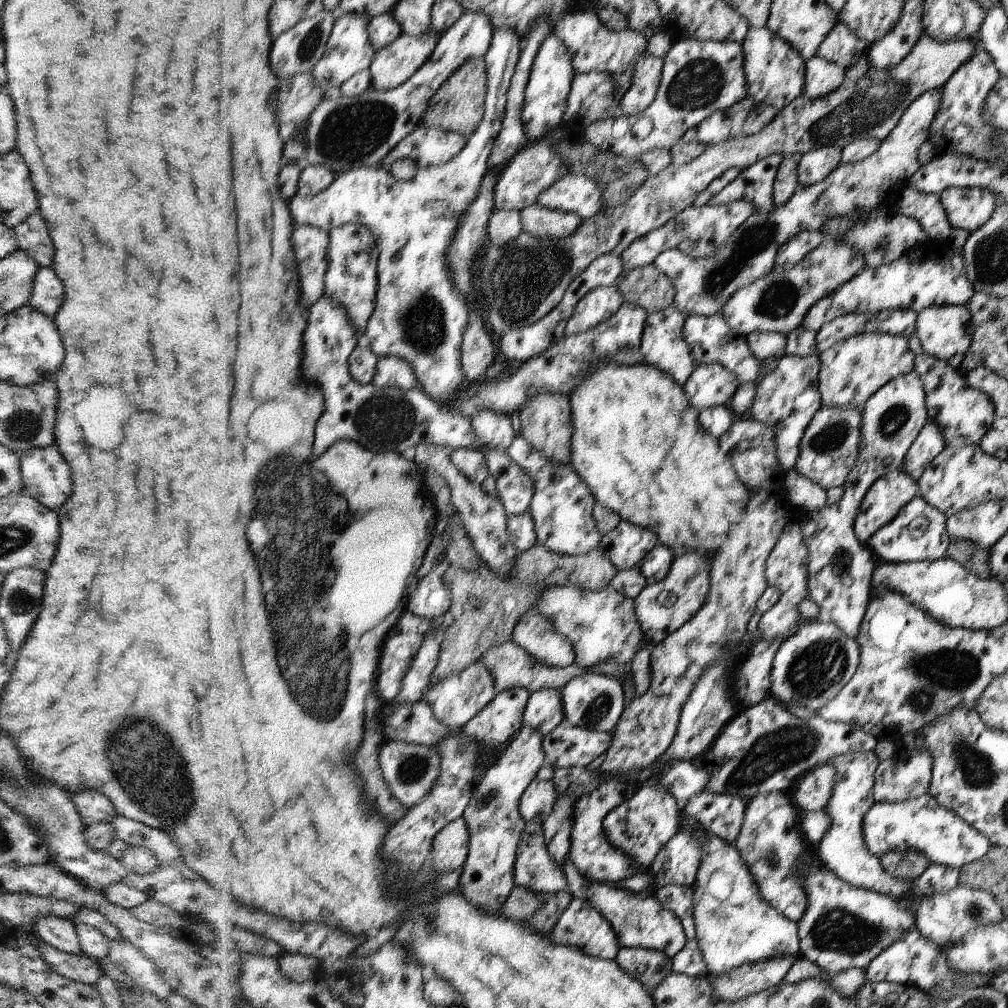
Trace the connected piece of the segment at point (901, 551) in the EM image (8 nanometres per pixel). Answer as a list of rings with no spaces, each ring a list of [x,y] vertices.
[[[917,495],[891,523],[884,524],[874,532],[867,546],[876,558],[882,558],[886,563],[936,561],[944,556],[948,544],[951,544],[948,534],[944,513]]]

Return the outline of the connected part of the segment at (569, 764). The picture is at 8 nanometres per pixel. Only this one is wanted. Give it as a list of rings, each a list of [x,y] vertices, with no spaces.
[[[563,723],[543,736],[545,762],[553,769],[589,768],[601,760],[611,744],[612,734]]]

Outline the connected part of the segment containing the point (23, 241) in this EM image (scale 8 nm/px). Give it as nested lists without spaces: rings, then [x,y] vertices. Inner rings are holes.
[[[40,212],[32,214],[14,229],[14,233],[18,247],[23,252],[28,252],[28,255],[40,266],[50,266],[54,246]]]

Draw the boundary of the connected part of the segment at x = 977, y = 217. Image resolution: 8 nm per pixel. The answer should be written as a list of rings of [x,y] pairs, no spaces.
[[[984,188],[948,189],[939,196],[953,228],[975,232],[995,215],[994,191]]]

